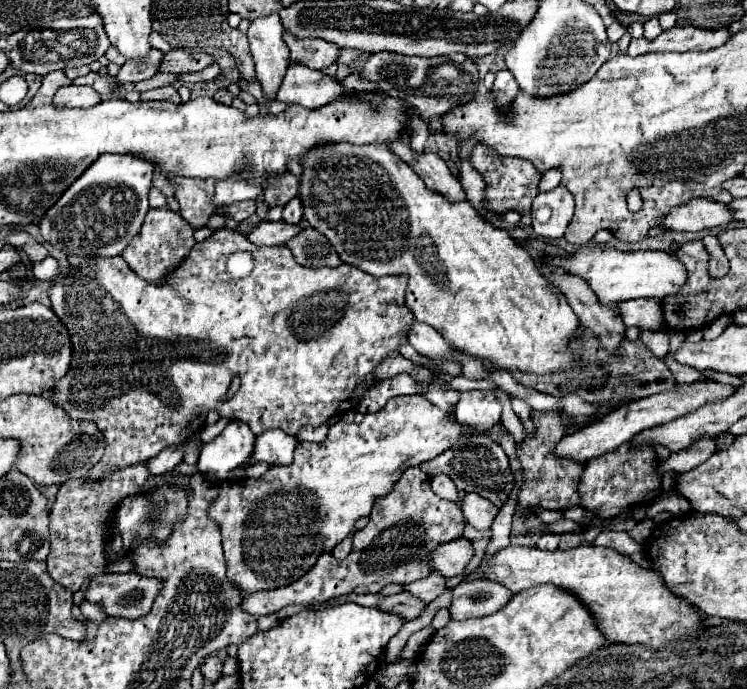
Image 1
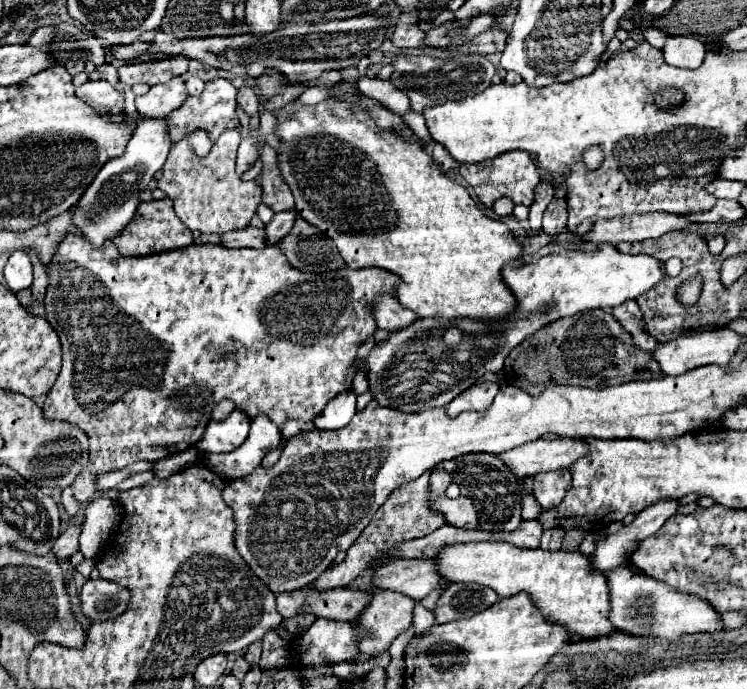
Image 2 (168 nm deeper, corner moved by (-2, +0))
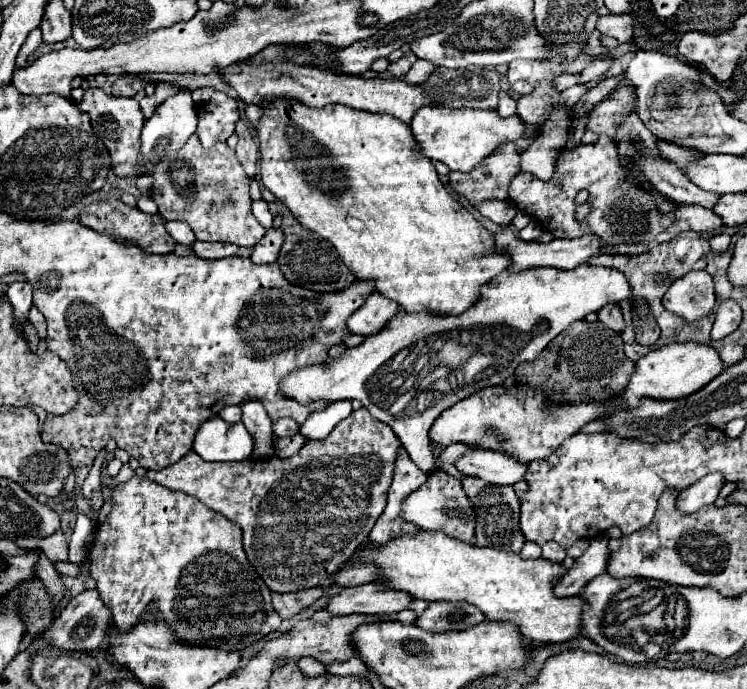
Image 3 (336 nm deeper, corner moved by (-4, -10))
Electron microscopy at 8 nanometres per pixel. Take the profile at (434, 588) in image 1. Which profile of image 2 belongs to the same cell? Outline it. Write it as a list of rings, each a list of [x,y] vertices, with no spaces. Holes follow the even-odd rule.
[[[376,593],[368,609],[364,609],[358,619],[364,629],[364,639],[360,641],[362,653],[376,657],[390,649],[394,639],[410,629],[416,603],[418,601],[412,601],[412,597],[404,597],[402,593]]]

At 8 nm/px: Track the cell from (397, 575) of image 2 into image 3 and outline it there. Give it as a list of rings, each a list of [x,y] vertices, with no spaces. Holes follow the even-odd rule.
[[[364,583],[358,587],[348,587],[338,595],[330,597],[324,609],[332,615],[392,615],[406,609],[410,601],[410,595],[402,591],[392,591],[382,583]]]

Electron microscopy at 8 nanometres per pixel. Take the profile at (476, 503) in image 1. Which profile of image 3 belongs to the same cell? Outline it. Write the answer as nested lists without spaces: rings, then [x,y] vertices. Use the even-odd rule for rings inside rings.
[[[440,469],[434,475],[430,475],[428,481],[422,487],[418,487],[418,491],[412,491],[406,497],[406,503],[402,503],[402,519],[406,519],[408,523],[414,523],[424,531],[442,531],[464,543],[474,543],[472,539],[474,539],[476,517],[474,517],[472,503],[462,491],[462,483]]]

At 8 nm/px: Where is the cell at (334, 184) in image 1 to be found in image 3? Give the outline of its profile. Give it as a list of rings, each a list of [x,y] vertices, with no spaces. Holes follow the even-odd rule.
[[[276,99],[270,103],[262,103],[262,117],[256,125],[256,135],[260,139],[260,177],[262,177],[262,185],[272,191],[276,195],[278,201],[282,201],[290,213],[298,219],[298,223],[314,233],[318,233],[322,239],[328,239],[336,251],[340,253],[342,261],[346,263],[346,267],[350,267],[350,271],[356,275],[356,279],[366,279],[366,281],[374,281],[376,291],[382,293],[384,297],[396,301],[404,311],[408,313],[450,313],[450,315],[458,315],[462,311],[466,311],[468,307],[474,305],[474,301],[478,301],[480,295],[480,285],[488,283],[492,277],[496,277],[498,273],[502,273],[504,269],[508,269],[510,259],[504,253],[498,253],[494,249],[494,241],[492,241],[492,233],[488,233],[464,207],[460,207],[444,189],[444,185],[438,179],[438,173],[432,165],[430,159],[426,159],[420,153],[414,153],[414,137],[410,127],[390,115],[382,115],[382,113],[366,113],[366,111],[358,111],[358,109],[350,109],[346,105],[328,105],[322,109],[312,109],[306,107],[304,103],[298,101],[286,101],[286,99]]]

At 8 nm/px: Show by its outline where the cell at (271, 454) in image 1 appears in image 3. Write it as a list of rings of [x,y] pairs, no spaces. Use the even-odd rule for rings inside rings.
[[[252,399],[240,407],[242,407],[242,423],[246,425],[246,429],[252,433],[252,437],[256,441],[256,449],[254,449],[252,457],[262,459],[262,457],[274,455],[272,421],[266,415],[266,409],[262,407],[262,403],[258,403],[258,399]]]

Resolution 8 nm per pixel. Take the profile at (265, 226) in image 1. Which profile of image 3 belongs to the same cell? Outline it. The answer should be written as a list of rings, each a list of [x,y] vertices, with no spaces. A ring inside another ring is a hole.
[[[194,241],[192,251],[196,257],[202,259],[222,259],[222,257],[232,257],[236,255],[236,247],[230,243],[208,243],[208,241]]]

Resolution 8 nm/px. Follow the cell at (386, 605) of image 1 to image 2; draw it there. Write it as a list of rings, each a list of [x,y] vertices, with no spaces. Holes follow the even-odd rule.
[[[304,587],[300,591],[276,595],[278,611],[284,619],[298,613],[312,613],[324,619],[354,621],[370,605],[370,601],[372,601],[370,593],[360,589],[348,589],[348,587],[332,589],[332,591],[316,591]]]

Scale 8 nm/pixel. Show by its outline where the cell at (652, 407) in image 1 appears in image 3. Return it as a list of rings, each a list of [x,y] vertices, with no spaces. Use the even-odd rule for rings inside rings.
[[[484,449],[466,451],[466,453],[468,455],[462,455],[462,459],[458,459],[456,465],[456,469],[462,475],[480,477],[492,485],[514,485],[526,475],[528,465],[518,463],[510,455],[498,451],[484,451]]]

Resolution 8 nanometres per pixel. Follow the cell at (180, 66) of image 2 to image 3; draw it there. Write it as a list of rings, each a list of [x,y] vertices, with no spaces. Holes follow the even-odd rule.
[[[120,77],[112,83],[112,95],[114,97],[134,97],[142,89],[144,89],[144,81],[134,79],[134,77]]]

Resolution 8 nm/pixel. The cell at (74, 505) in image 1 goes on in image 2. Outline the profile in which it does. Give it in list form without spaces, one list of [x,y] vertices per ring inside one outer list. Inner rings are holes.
[[[70,525],[56,541],[54,545],[54,555],[60,559],[60,561],[68,561],[74,553],[80,551],[80,545],[78,545],[78,537],[82,533],[82,525]]]

